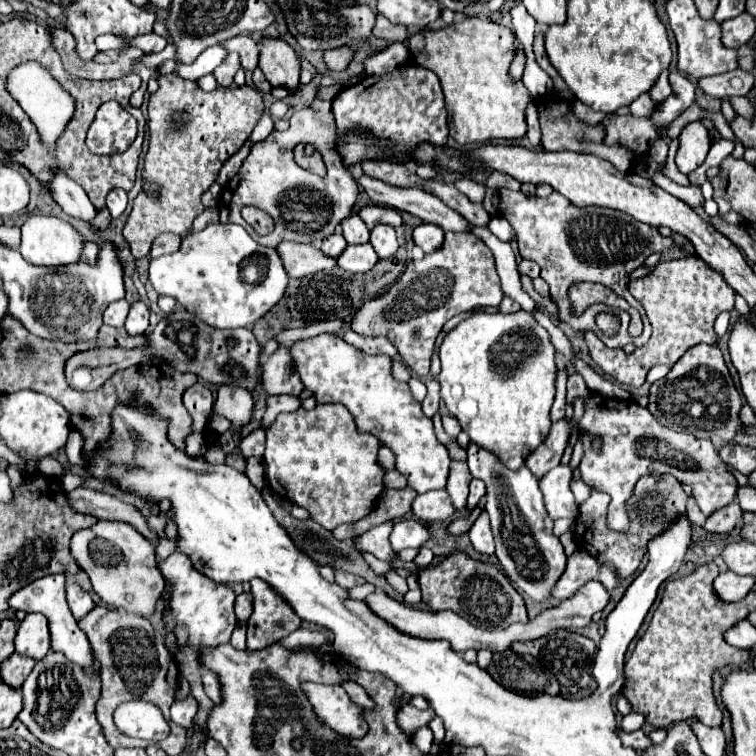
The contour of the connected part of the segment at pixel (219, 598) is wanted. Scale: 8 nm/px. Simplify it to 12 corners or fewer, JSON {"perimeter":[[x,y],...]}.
{"perimeter":[[182,553],[158,565],[167,633],[215,647],[237,627],[235,593]]}

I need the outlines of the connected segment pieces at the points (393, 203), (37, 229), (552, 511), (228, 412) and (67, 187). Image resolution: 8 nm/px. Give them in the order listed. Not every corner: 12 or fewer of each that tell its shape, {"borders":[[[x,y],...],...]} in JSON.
{"borders":[[[367,175],[357,185],[377,205],[407,211],[445,231],[469,223],[439,197]],[[31,215],[19,251],[33,265],[79,261],[83,239],[57,217]],[[569,465],[551,469],[541,481],[551,519],[575,519]],[[219,387],[213,413],[229,419],[233,431],[249,425],[251,391]],[[55,169],[49,191],[65,213],[93,221],[97,211],[79,183]]]}

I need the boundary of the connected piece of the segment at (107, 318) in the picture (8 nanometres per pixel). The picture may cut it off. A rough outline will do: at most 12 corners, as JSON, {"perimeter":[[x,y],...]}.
{"perimeter":[[125,299],[111,303],[103,323],[123,327],[129,313]]}

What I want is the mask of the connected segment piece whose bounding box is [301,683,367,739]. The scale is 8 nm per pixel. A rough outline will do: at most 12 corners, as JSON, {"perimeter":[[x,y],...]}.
{"perimeter":[[303,683],[315,713],[345,737],[367,725],[341,685]]}

